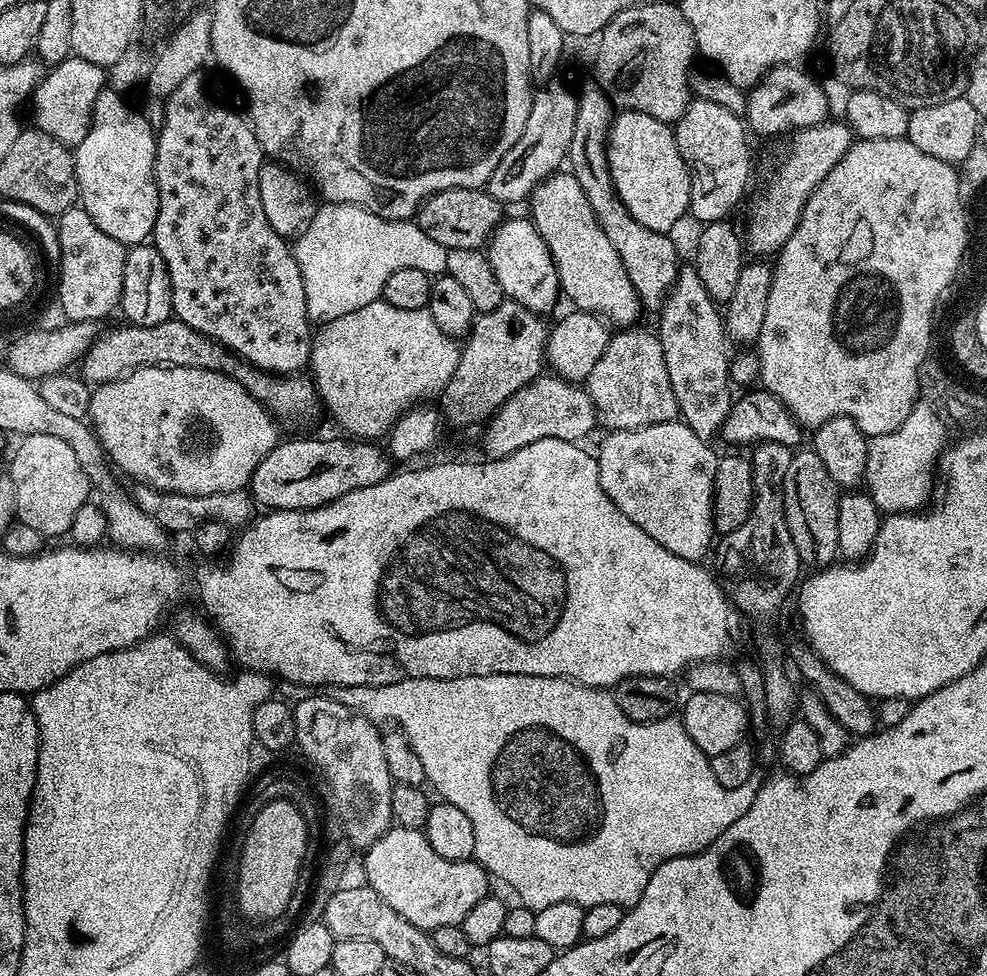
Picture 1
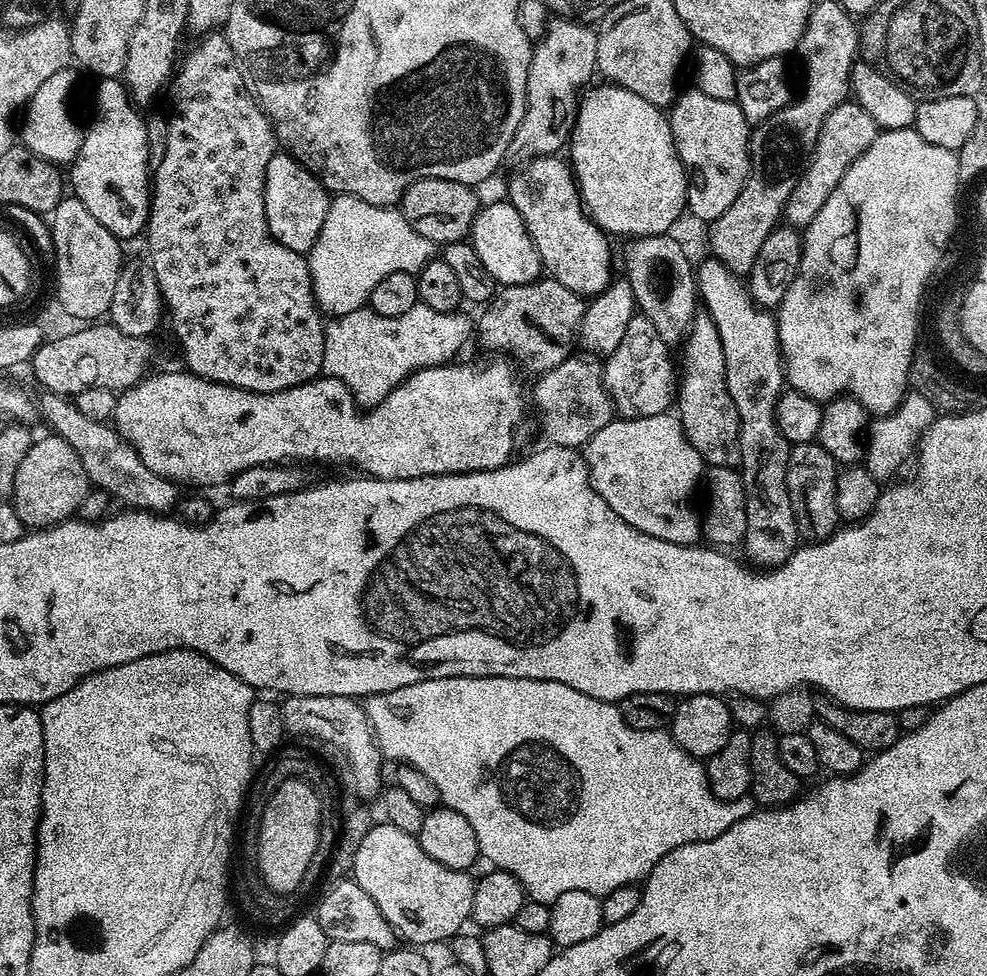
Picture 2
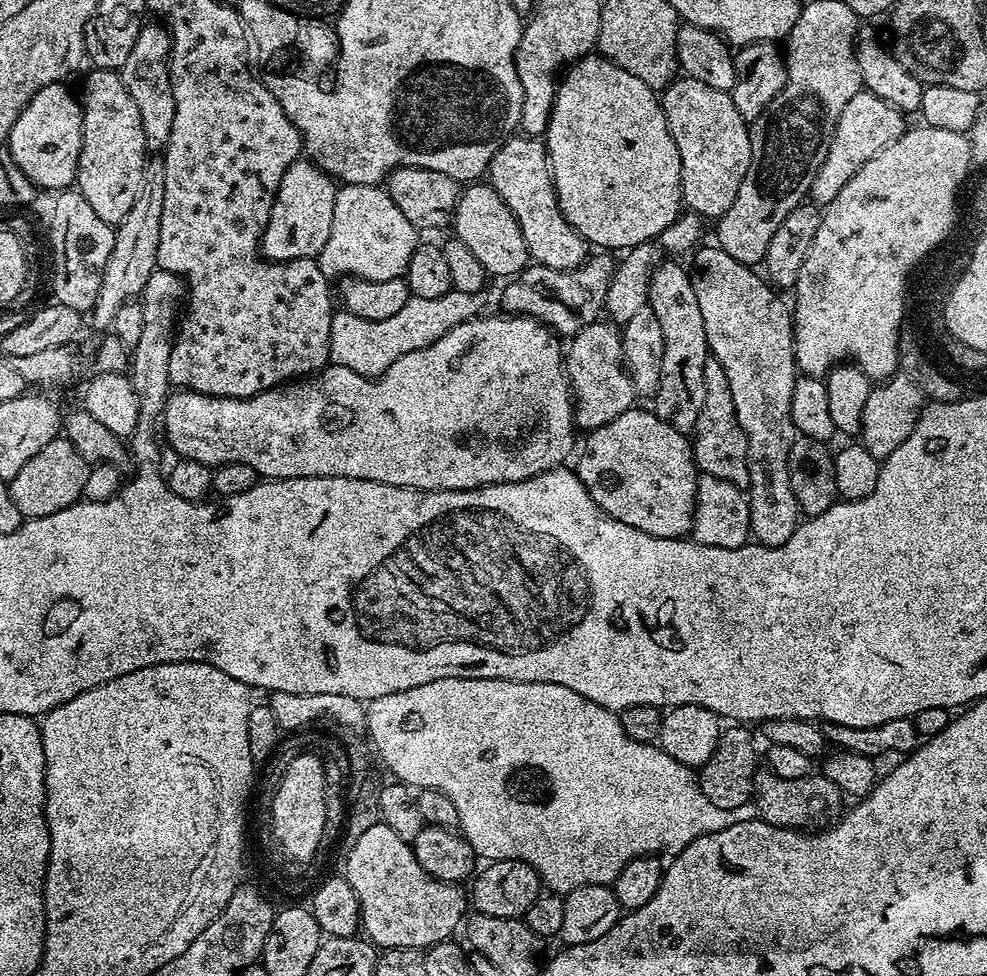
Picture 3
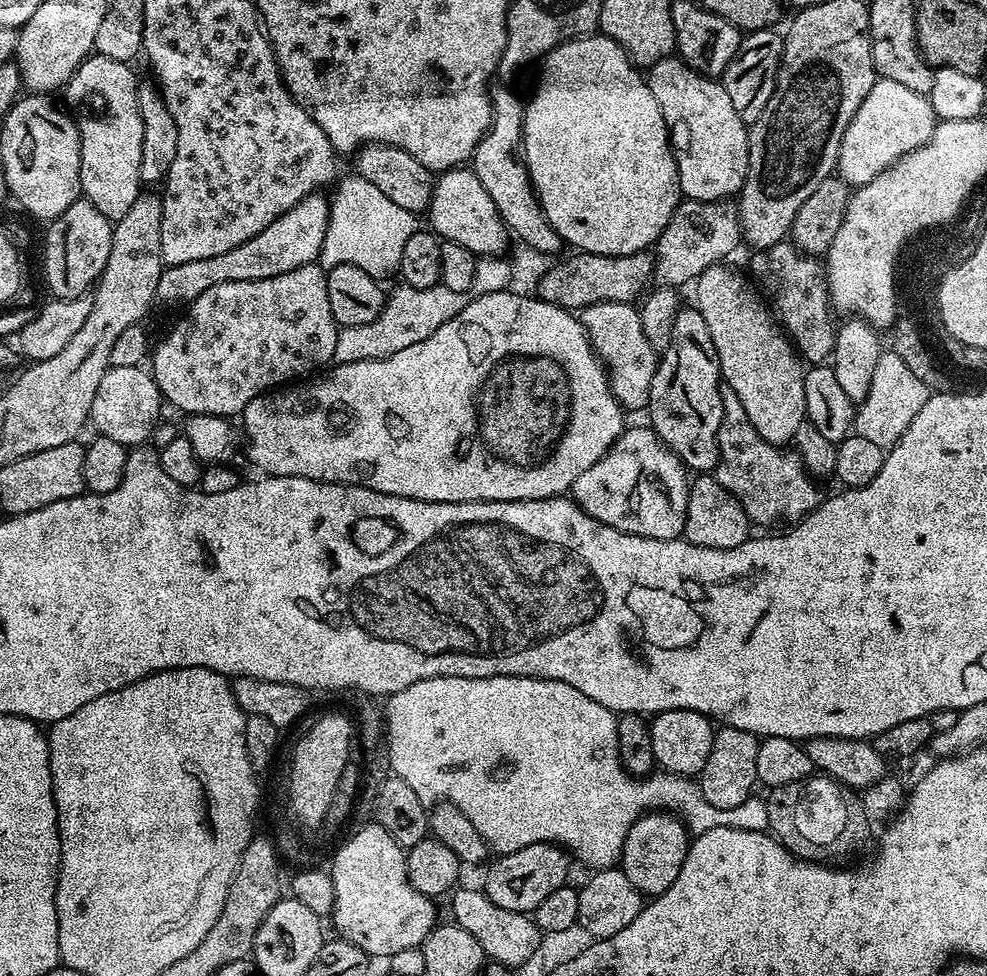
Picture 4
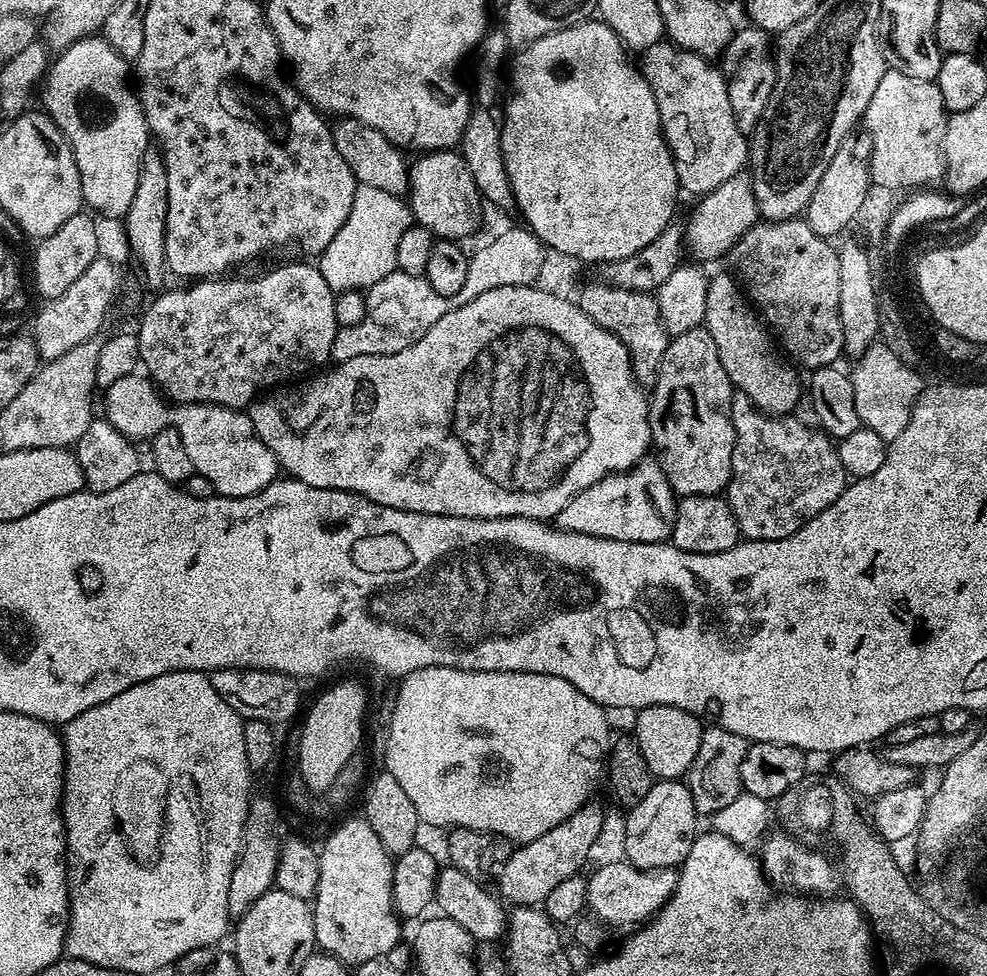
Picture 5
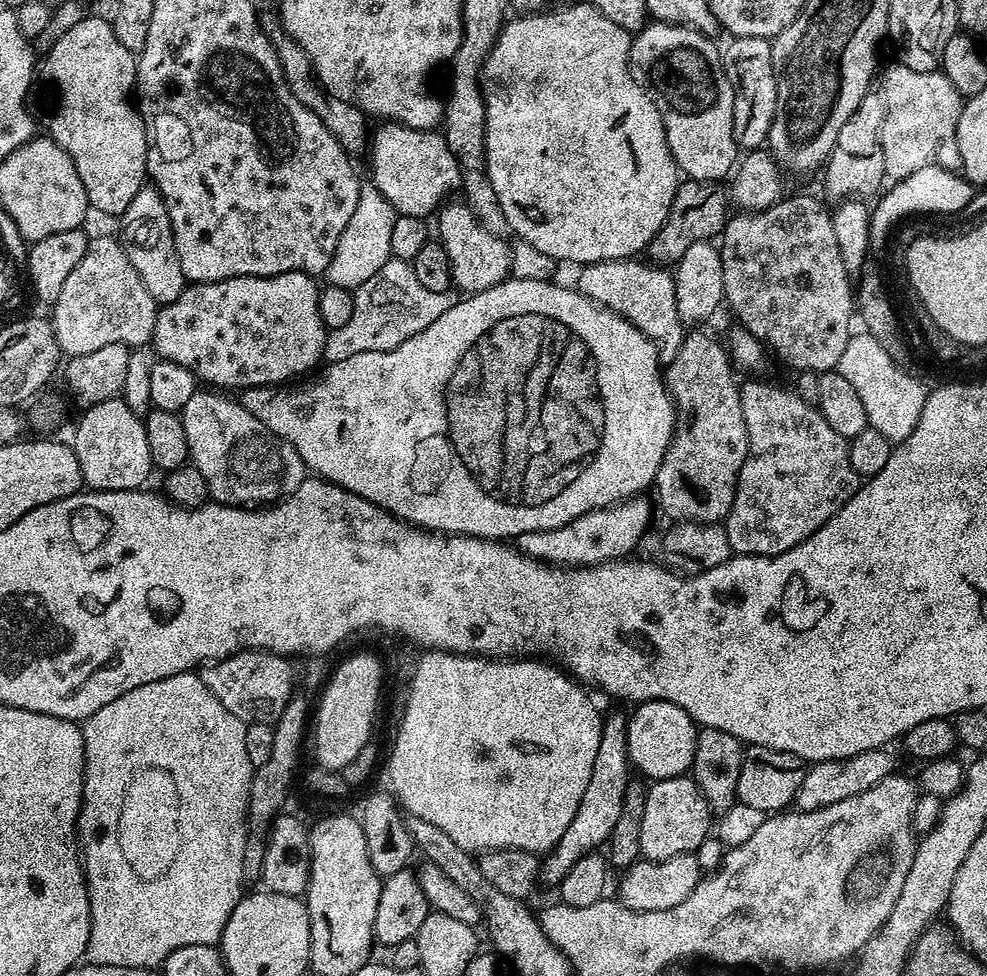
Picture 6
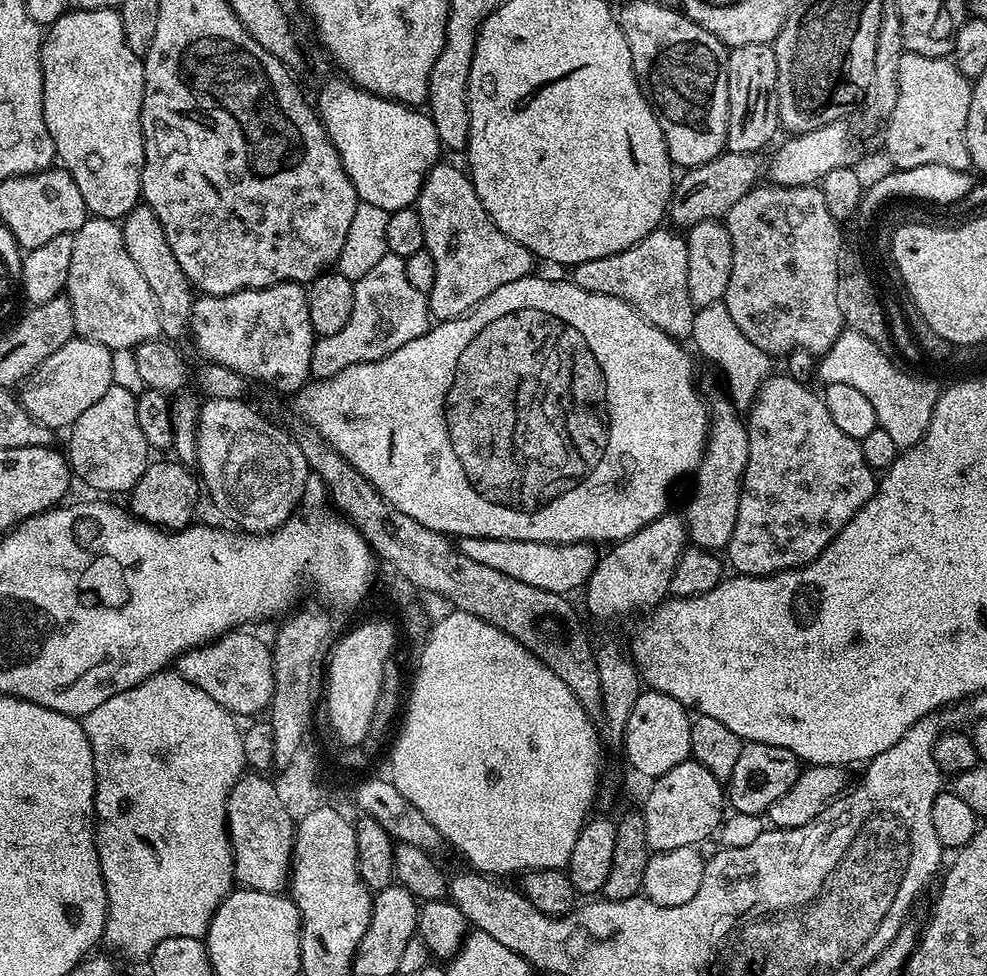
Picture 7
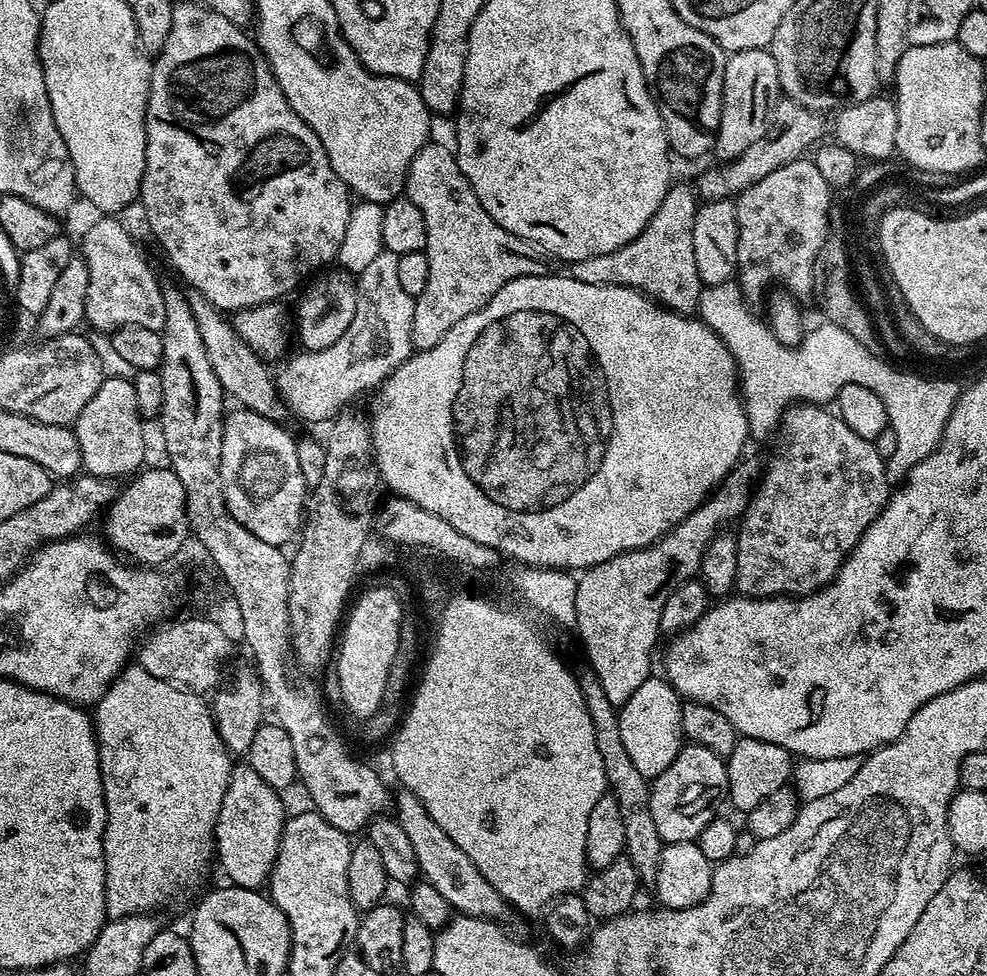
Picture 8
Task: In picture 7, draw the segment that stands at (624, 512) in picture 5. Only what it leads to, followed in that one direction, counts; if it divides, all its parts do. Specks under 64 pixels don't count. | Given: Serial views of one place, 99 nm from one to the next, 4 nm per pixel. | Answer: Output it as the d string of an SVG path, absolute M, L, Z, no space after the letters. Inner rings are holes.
M462 536L459 537L458 547L462 554L466 554L466 558L482 562L482 566L490 566L490 570L498 570L498 574L518 578L518 582L526 582L526 586L538 586L538 590L561 594L572 594L575 588L583 589L590 574L596 569L598 559L597 545L592 542L539 544L529 540Z

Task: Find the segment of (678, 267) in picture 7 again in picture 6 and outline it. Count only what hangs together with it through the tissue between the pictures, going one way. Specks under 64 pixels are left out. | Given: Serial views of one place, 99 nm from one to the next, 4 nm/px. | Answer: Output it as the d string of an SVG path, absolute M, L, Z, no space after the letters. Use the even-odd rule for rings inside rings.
M640 258L627 260L603 260L597 264L585 264L574 281L576 291L590 298L603 308L626 318L649 340L656 344L661 361L667 362L678 354L686 335L686 326L678 318L676 302L676 278L667 267Z

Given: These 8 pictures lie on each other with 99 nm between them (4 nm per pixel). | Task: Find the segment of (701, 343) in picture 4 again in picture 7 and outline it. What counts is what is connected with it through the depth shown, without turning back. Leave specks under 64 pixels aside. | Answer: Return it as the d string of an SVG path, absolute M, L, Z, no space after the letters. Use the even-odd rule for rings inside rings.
M731 399L711 401L710 431L708 443L704 446L704 457L696 468L692 484L692 493L688 496L688 505L682 508L682 515L688 525L688 538L695 547L705 548L708 552L719 553L727 549L734 535L734 522L738 522L738 498L740 485L744 482L744 471L748 465L748 426L742 419Z

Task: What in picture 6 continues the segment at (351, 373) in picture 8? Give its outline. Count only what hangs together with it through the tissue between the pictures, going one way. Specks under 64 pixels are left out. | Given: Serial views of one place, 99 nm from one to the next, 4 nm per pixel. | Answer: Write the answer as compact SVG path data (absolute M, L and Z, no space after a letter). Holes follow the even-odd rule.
M389 258L374 278L366 278L366 282L355 289L354 314L346 326L338 326L327 333L323 359L333 364L350 358L350 354L394 350L402 346L406 338L414 338L414 334L426 330L434 318L442 318L452 303L453 297L448 292L434 294L434 290L426 290L426 286L418 282L409 261Z

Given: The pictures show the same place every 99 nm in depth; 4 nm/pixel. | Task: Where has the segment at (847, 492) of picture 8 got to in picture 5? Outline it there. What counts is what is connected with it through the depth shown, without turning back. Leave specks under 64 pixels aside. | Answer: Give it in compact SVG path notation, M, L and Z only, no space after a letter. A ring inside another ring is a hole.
M738 391L732 393L732 429L736 435L732 450L732 476L728 480L726 489L726 499L730 510L734 510L734 518L738 522L738 530L744 540L781 540L782 538L790 538L790 534L794 534L802 525L810 518L814 518L818 514L822 514L822 510L830 507L837 498L843 493L844 489L850 483L848 471L842 466L842 462L836 453L836 444L823 431L813 430L811 427L805 427L796 421L792 414L781 416L779 418L769 416L753 406L750 398L746 398L746 394Z

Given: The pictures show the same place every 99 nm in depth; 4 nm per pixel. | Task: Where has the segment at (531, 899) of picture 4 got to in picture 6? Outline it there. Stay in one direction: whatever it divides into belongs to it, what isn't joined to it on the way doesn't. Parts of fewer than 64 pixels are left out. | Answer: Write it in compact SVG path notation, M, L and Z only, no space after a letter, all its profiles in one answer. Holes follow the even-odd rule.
M612 712L603 717L602 734L598 742L598 754L594 758L594 770L590 770L590 782L586 786L586 794L582 794L582 802L578 802L578 810L572 816L570 826L566 826L566 834L558 838L558 842L543 857L540 865L540 880L543 883L558 886L566 874L570 874L570 866L578 862L586 854L603 849L612 837L614 825L622 814L622 798L626 798L626 790L630 783L630 761L628 758L628 716L625 713Z

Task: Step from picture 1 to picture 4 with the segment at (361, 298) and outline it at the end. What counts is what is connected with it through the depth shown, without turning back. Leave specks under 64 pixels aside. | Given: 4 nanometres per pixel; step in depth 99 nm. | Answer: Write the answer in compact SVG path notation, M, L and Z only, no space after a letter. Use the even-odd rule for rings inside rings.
M359 174L351 175L344 181L341 179L335 185L336 193L330 196L329 224L326 226L325 241L322 242L318 260L325 269L349 264L358 266L358 270L366 270L366 274L371 276L385 278L399 269L402 249L410 234L418 231L418 216L390 202L390 198L366 182L366 178Z

